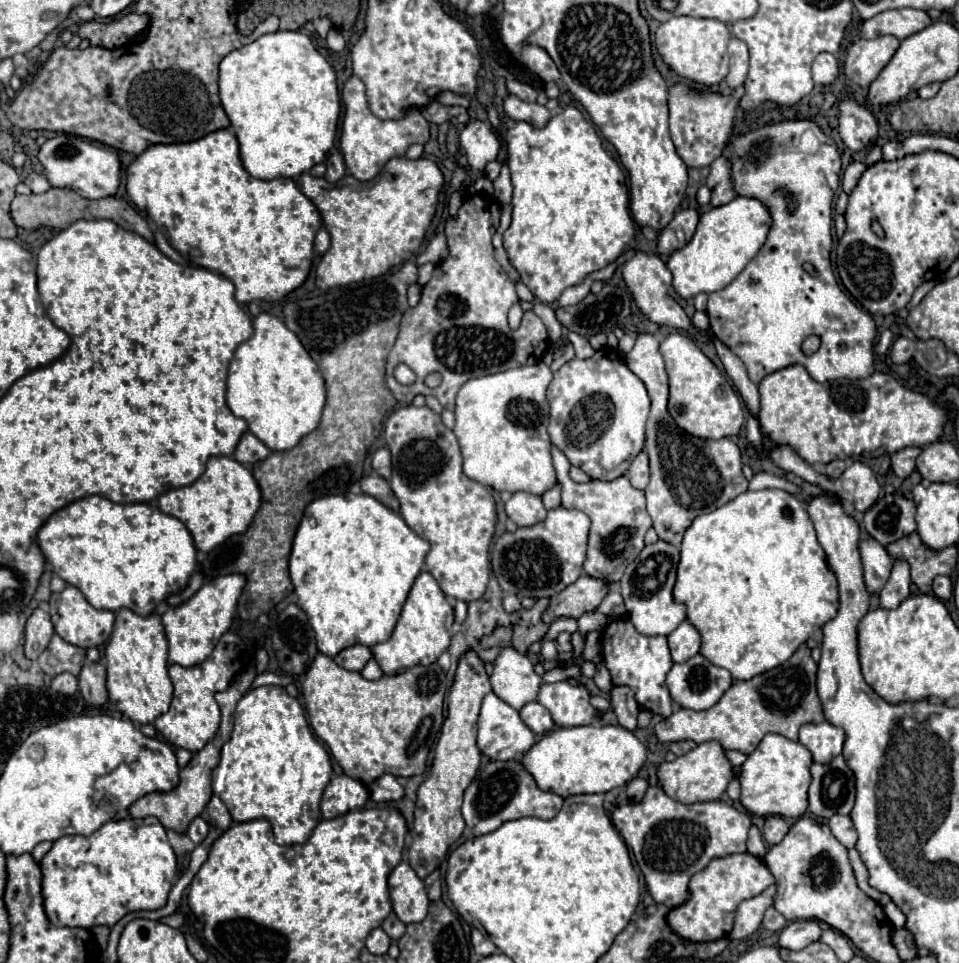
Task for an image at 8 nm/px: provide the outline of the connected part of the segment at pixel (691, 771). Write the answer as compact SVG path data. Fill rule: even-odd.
M716 740L698 744L688 754L678 756L674 762L664 762L658 768L658 780L662 784L662 790L682 804L718 800L726 792L726 786L732 778L734 778L734 766L726 758L726 750Z

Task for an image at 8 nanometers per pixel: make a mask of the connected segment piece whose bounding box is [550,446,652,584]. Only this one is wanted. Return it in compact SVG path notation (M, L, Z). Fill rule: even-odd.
M552 446L550 452L552 452L554 468L558 474L558 482L562 486L562 506L580 510L592 520L584 574L588 574L592 578L600 578L606 584L618 584L624 574L624 572L620 572L622 564L638 558L640 550L644 548L644 534L652 526L652 520L646 512L644 492L632 488L632 484L628 482L626 476L620 476L612 482L590 480L586 484L576 484L568 476L568 470L570 470L568 458L556 446Z

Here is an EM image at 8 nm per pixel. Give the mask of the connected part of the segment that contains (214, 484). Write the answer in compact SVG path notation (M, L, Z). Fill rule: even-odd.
M214 456L206 464L206 472L190 486L174 488L158 498L158 508L178 518L194 538L194 546L202 552L214 550L232 534L242 534L260 508L260 488L240 462L230 456Z

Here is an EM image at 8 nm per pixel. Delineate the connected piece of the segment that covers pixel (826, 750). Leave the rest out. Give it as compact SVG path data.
M830 722L806 724L800 728L800 742L812 752L814 762L828 764L834 756L842 754L846 732Z

